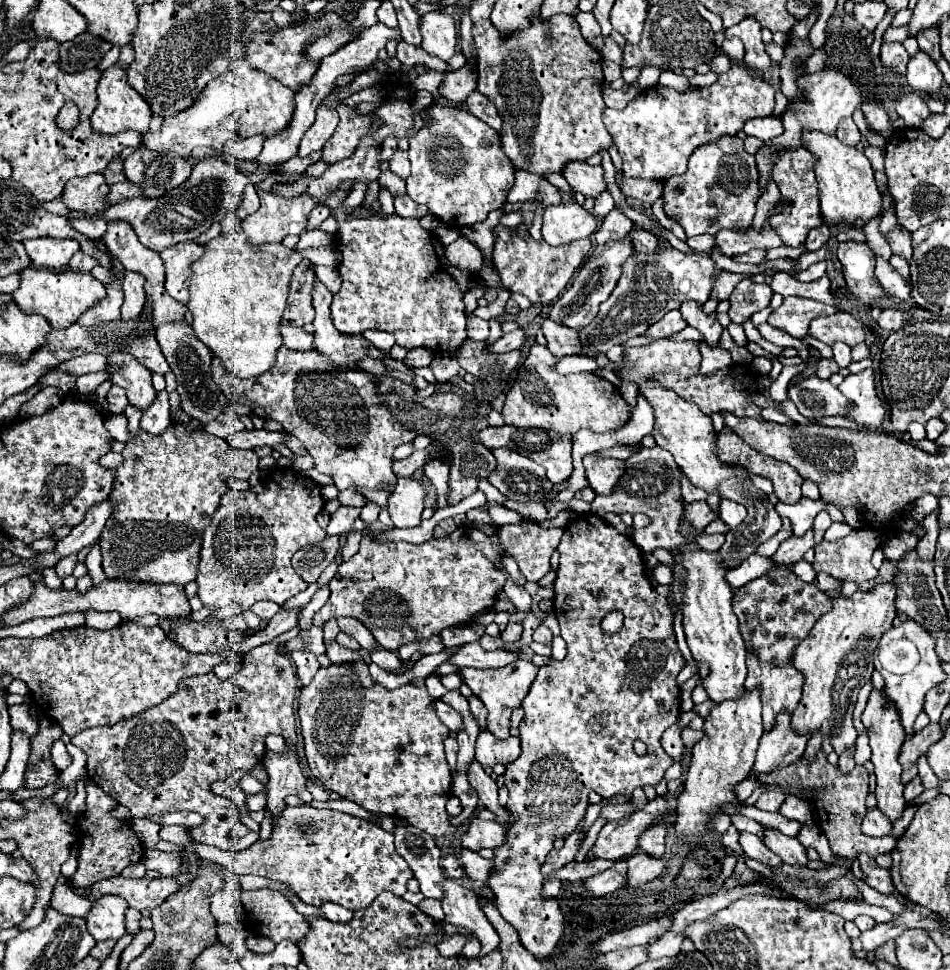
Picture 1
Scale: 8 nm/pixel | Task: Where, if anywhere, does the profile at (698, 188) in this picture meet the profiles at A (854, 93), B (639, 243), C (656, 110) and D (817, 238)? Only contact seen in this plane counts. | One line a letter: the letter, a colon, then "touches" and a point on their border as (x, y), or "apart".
A: touches (758, 174)
B: apart
C: touches (695, 150)
D: apart

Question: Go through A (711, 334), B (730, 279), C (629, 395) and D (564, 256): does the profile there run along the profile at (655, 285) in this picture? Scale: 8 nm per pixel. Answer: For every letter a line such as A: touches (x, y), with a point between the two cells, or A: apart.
A: touches (693, 300)
B: touches (713, 281)
C: apart
D: apart

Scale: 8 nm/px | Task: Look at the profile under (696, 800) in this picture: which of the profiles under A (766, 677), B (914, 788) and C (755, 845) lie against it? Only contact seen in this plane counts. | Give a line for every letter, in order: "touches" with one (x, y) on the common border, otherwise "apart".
A: touches (761, 702)
B: apart
C: apart

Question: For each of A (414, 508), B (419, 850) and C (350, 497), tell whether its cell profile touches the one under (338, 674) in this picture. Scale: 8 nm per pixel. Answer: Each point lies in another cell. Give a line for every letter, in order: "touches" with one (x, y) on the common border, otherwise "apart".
A: apart
B: touches (423, 830)
C: apart

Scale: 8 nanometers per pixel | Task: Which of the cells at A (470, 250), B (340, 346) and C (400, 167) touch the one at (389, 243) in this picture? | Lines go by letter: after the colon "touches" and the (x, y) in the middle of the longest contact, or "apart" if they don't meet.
A: touches (455, 265)
B: touches (333, 323)
C: apart

